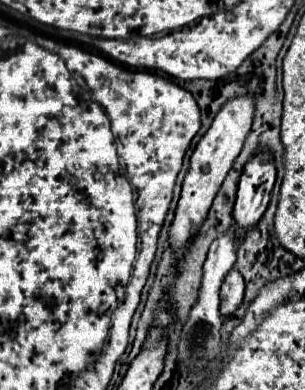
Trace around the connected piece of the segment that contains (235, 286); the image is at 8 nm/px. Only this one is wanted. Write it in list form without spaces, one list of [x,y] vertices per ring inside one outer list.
[[[237,269],[229,271],[221,283],[221,315],[231,317],[233,311],[241,305],[245,293],[245,281]]]

